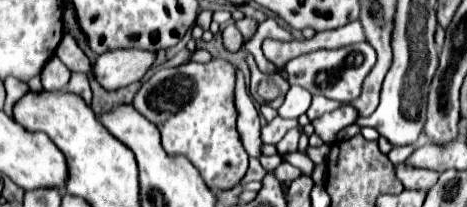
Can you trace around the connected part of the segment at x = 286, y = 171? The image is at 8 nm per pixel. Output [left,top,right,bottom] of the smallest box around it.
[275,162,301,182]

